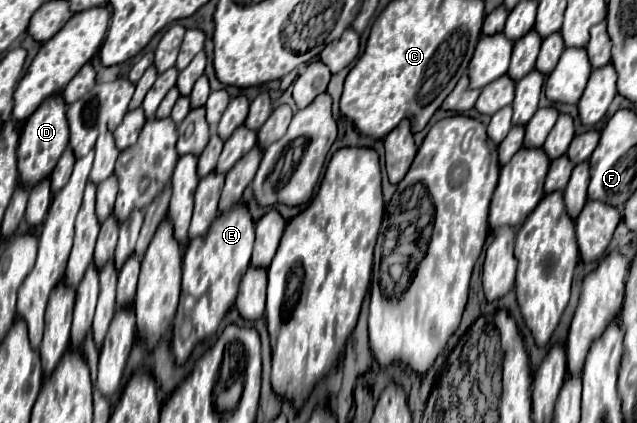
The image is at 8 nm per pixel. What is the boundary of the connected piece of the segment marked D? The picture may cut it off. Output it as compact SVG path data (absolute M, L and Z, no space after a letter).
M61 94L49 96L27 118L27 122L23 126L23 132L21 132L21 138L19 138L19 148L17 148L17 164L19 164L21 182L27 188L33 188L37 182L41 182L43 178L47 178L51 174L51 170L55 168L59 156L63 154L63 150L69 142L69 126L67 126L65 110L67 110L67 104L65 104Z

